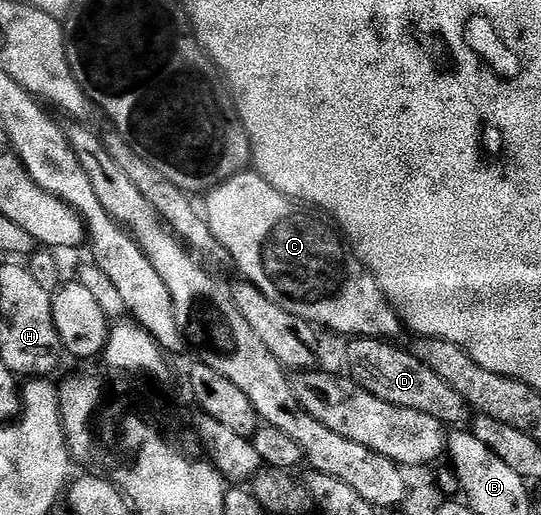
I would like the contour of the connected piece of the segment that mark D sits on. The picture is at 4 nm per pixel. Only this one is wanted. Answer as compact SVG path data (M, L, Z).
M353 338L348 344L349 349L345 352L345 360L349 363L347 372L356 384L363 386L363 390L375 394L375 398L383 398L383 402L391 402L391 406L429 414L446 426L460 425L457 423L461 420L461 411L467 408L465 399L459 390L447 386L447 382L443 382L443 378L412 351L404 352L396 348L396 343L372 338Z

